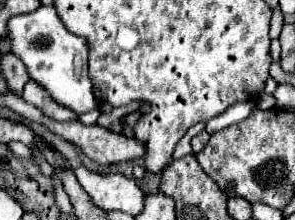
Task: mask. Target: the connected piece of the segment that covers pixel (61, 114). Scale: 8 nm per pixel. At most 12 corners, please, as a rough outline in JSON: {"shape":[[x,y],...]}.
{"shape":[[36,82],[24,86],[22,100],[56,122],[78,120],[56,104]]}

